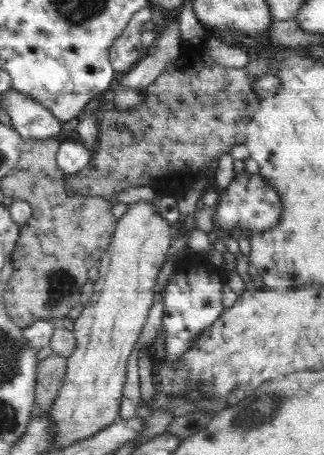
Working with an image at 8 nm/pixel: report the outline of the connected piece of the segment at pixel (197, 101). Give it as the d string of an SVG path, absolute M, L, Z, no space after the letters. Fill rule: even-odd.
M184 41L184 47L180 49L180 57L167 63L161 74L146 89L144 105L124 113L118 109L108 110L102 115L102 121L98 121L98 137L96 152L91 163L78 173L66 175L64 185L69 185L81 195L96 196L112 201L114 193L120 193L128 187L138 185L150 185L160 187L162 195L182 195L190 191L200 179L208 179L214 169L212 161L216 161L224 151L228 153L234 143L247 143L247 127L260 108L261 99L255 93L255 80L262 75L270 75L272 58L270 54L262 53L256 60L249 61L246 67L231 68L216 61L210 61L211 55L206 55L204 49L196 49L194 44ZM116 129L128 131L130 135L116 133Z

